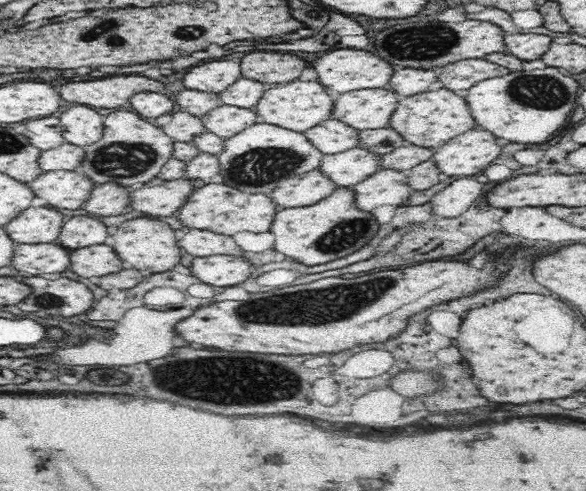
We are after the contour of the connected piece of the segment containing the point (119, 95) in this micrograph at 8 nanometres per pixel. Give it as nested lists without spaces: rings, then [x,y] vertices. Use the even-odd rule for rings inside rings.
[[[143,75],[107,76],[106,79],[78,81],[59,87],[63,99],[92,107],[119,108],[136,93],[158,91],[168,93],[166,85]]]

